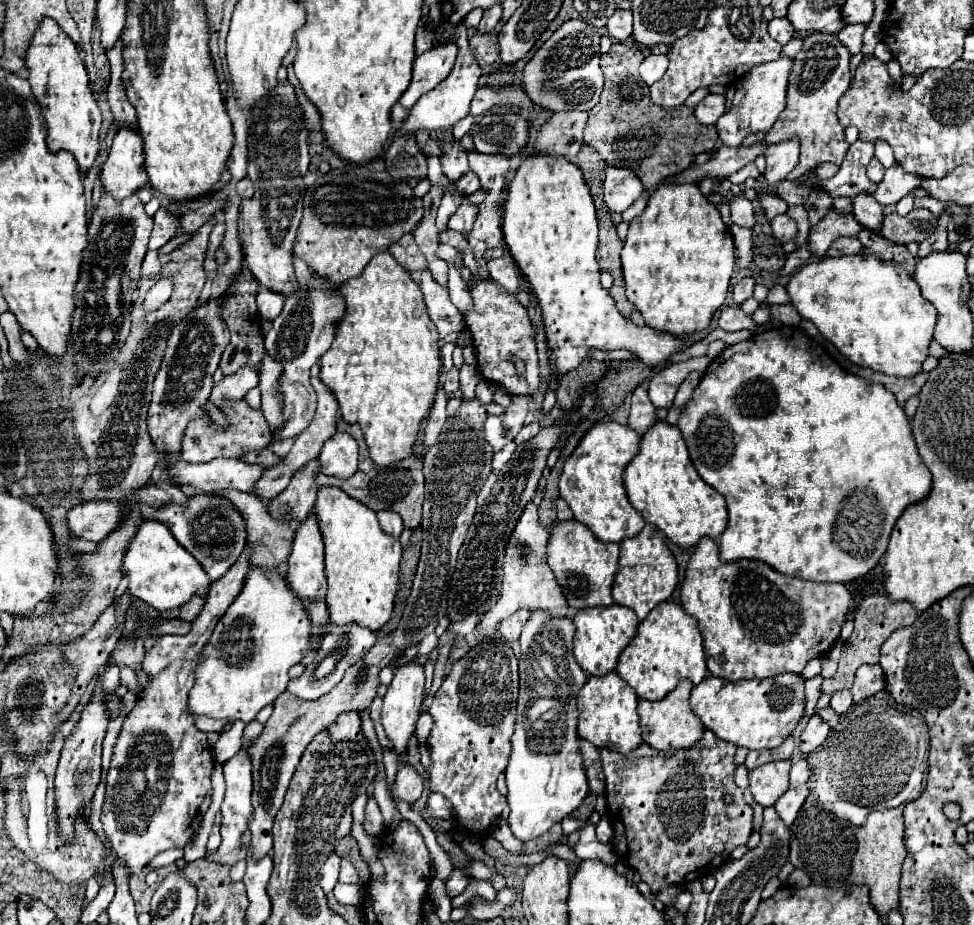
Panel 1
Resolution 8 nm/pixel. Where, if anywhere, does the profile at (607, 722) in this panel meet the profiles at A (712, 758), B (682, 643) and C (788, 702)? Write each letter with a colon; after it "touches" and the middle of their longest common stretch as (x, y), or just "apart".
A: touches (620, 752)
B: touches (627, 683)
C: apart

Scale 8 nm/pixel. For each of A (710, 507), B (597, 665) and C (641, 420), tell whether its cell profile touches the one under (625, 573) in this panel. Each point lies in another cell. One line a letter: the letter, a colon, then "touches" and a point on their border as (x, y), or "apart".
A: touches (657, 528)
B: touches (629, 608)
C: apart

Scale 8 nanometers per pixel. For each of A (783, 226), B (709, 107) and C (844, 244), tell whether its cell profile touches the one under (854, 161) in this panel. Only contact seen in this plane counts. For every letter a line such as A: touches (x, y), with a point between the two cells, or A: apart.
A: apart
B: apart
C: apart

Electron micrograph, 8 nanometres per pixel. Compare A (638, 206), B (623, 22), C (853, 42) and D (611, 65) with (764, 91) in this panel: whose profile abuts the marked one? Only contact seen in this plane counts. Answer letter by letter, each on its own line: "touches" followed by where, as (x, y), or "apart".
A: apart
B: apart
C: apart
D: touches (717, 130)

